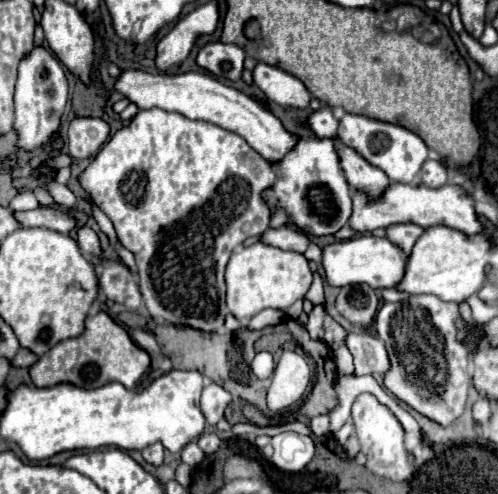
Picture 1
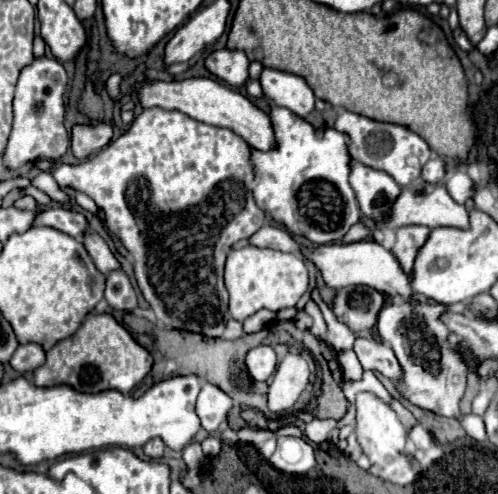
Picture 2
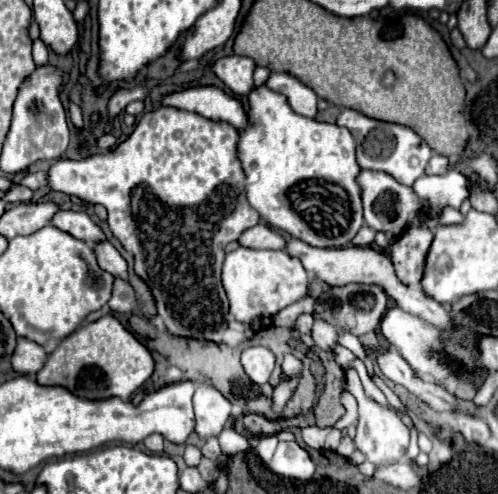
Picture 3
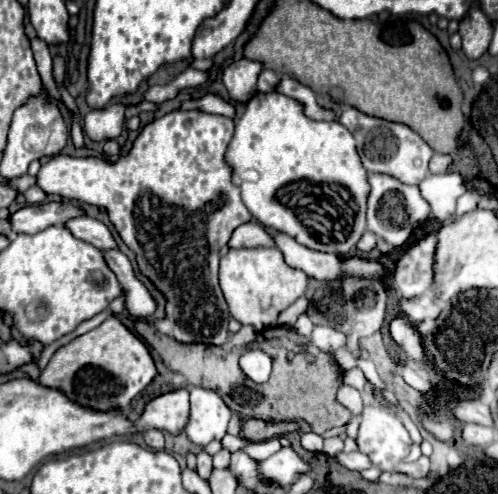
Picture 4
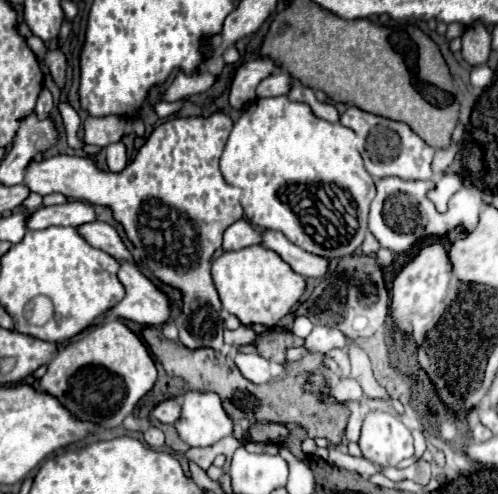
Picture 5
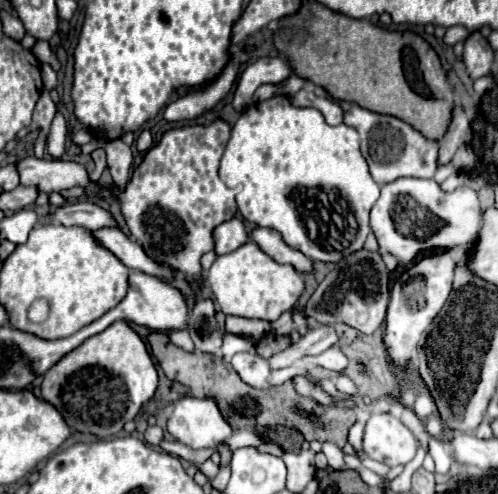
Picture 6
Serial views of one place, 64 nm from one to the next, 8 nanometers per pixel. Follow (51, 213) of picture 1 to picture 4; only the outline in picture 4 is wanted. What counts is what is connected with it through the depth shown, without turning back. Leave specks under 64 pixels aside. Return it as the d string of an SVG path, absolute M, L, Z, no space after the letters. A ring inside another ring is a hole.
M80 216L80 218L74 218L66 224L66 228L80 240L96 246L98 250L112 250L112 248L118 248L110 228L100 222L100 220L94 220L90 216Z

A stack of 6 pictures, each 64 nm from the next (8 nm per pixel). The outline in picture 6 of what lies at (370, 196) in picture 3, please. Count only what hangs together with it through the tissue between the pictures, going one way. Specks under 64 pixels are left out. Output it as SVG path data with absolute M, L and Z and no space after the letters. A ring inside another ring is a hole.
M400 178L400 180L394 180L394 182L382 186L382 194L380 194L380 198L376 200L376 204L372 206L372 212L370 212L370 226L372 226L374 234L376 234L378 244L380 244L380 252L390 252L392 256L398 258L398 262L404 262L402 266L406 266L408 262L412 262L420 252L442 252L442 250L450 250L450 248L454 248L454 246L464 246L464 244L468 244L468 242L478 234L478 230L480 230L480 222L482 222L482 220L480 220L478 194L476 194L472 188L462 186L462 188L456 188L454 192L444 192L434 180L420 180L420 178Z

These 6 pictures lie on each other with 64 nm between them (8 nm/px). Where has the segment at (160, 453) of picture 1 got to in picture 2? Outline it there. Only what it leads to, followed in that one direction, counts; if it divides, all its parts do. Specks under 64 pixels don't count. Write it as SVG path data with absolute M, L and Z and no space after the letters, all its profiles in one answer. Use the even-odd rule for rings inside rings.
M152 438L148 440L148 444L144 444L144 454L150 458L160 458L164 452L164 442L160 438Z

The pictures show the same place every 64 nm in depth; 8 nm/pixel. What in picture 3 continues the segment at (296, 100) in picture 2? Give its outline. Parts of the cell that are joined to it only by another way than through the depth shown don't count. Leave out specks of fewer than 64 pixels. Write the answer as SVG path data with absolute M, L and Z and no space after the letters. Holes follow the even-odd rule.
M274 72L274 74L270 74L270 80L266 86L274 92L284 94L294 112L298 112L306 118L316 118L316 114L318 114L316 94L306 84L302 84L298 78L290 76L290 74L276 74Z

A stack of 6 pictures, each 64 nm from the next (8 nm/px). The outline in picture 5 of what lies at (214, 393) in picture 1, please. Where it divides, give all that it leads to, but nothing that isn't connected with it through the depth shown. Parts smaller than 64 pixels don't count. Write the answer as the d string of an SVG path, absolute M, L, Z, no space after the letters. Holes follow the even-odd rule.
M186 392L184 396L180 396L180 406L180 420L176 420L174 428L180 440L184 440L188 446L212 446L224 436L232 434L232 420L224 412L220 396L216 396L214 392Z

